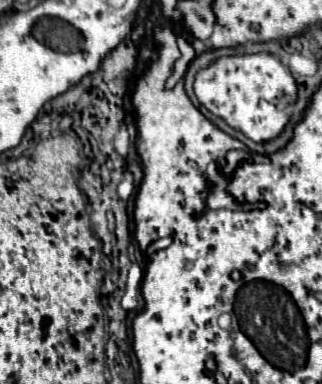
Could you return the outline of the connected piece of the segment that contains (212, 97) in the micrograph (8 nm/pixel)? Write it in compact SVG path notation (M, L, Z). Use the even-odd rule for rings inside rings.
M270 53L228 55L218 57L196 73L194 93L210 113L222 117L252 141L264 143L278 137L286 127L288 117L284 109L296 101L296 81L280 59Z

